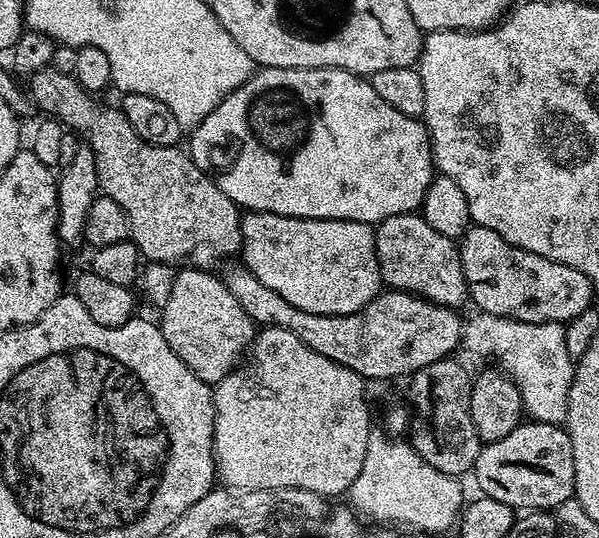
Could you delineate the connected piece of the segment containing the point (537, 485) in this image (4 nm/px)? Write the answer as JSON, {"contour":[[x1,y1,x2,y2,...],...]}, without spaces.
{"contour":[[524,421,505,440,488,442,480,449,473,467,478,493,501,500,519,512,551,512,575,493,573,444,563,426]]}

